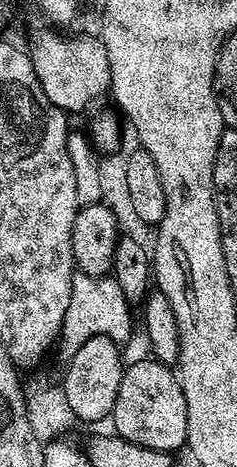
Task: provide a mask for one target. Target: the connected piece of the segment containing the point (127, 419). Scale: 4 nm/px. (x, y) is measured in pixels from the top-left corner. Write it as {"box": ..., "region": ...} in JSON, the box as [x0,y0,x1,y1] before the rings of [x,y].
{"box":[111,359,187,451],"region":[[[156,359],[149,361],[137,361],[126,368],[123,379],[119,383],[119,395],[115,399],[115,407],[111,414],[111,422],[115,428],[116,436],[127,439],[136,445],[142,445],[148,449],[164,449],[177,451],[187,442],[187,399],[181,390],[178,374],[168,365]]]}

